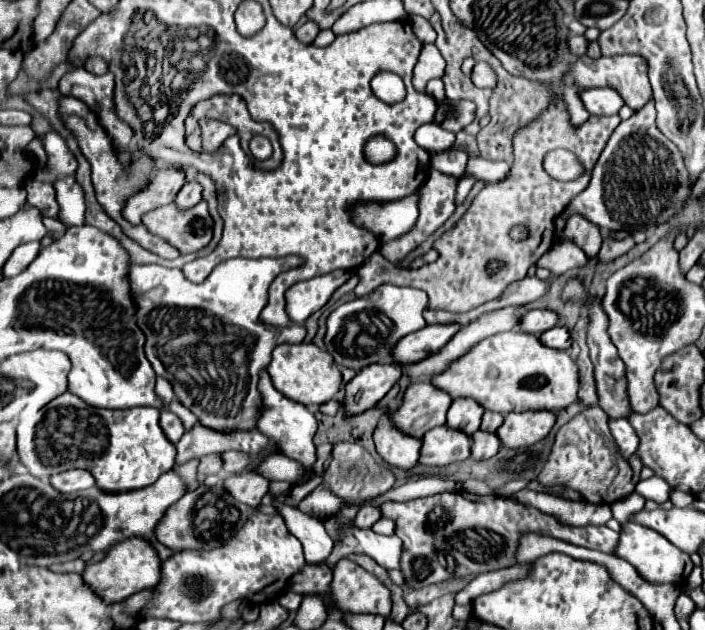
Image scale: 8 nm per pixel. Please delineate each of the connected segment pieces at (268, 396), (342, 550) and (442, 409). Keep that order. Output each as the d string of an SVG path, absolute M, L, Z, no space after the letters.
M263 371L263 375L261 375L259 391L261 391L261 399L263 399L263 413L259 417L259 431L263 435L267 435L283 455L301 463L305 467L305 471L313 471L313 463L317 461L315 443L313 443L313 437L317 431L317 419L311 413L311 409L303 407L301 403L287 401L283 395L279 395L279 391L275 391L267 371Z
M349 527L343 533L341 541L339 543L335 541L331 555L325 559L325 565L333 569L337 559L345 555L367 555L375 563L379 563L383 569L399 569L401 551L403 551L403 545L397 535L383 537L373 533L371 529Z
M417 381L405 389L403 403L393 413L393 423L415 437L423 437L429 429L445 425L451 397L439 391L431 381Z

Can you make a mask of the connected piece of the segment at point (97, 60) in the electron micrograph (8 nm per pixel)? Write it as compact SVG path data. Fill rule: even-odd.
M97 55L85 57L81 63L83 63L83 67L85 67L89 73L93 73L93 75L105 75L105 73L109 71L107 61L105 61L103 57L97 57Z

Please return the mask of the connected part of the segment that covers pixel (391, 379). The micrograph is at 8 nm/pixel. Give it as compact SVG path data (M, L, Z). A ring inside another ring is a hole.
M375 363L363 367L345 385L345 397L343 397L345 413L357 415L371 409L401 379L401 373L403 373L401 363Z

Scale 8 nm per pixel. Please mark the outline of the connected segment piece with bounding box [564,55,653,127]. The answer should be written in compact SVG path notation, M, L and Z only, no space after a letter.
M617 55L617 57L601 57L601 59L579 57L571 67L569 79L564 88L564 100L569 105L571 123L575 127L579 127L590 116L578 97L579 90L589 89L589 87L615 87L633 111L639 111L653 97L649 77L647 77L647 63L643 57L639 55Z

